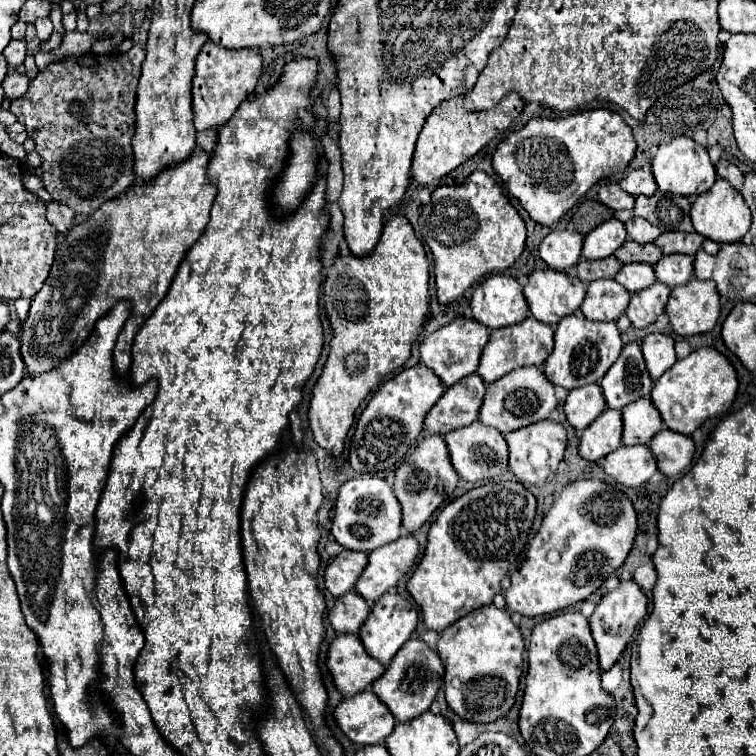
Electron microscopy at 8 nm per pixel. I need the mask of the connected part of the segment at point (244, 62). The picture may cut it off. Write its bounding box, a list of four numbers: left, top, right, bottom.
[193,42,263,130]

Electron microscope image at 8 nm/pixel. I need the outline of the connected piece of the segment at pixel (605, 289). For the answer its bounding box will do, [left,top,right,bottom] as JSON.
[581,280,631,320]

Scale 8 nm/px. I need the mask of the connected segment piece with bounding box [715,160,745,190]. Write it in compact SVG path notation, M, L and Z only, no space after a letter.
M719 160L717 164L715 164L715 170L717 170L717 174L721 176L721 178L725 178L729 184L733 184L733 188L737 188L737 190L741 190L743 188L743 172L735 166L735 164L731 164L731 162L727 162L727 160Z

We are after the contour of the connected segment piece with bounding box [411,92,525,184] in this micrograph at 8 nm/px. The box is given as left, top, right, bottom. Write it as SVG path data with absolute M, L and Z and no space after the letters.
M515 92L509 96L503 96L503 100L495 108L483 110L483 112L473 112L473 114L463 110L461 96L441 102L431 112L431 116L427 118L427 122L419 134L413 164L411 164L413 180L419 184L431 184L431 182L443 178L445 174L449 174L451 170L455 170L459 164L463 164L465 160L475 156L483 146L487 146L499 132L507 130L509 124L521 114L523 106L525 104L521 104L521 98Z

